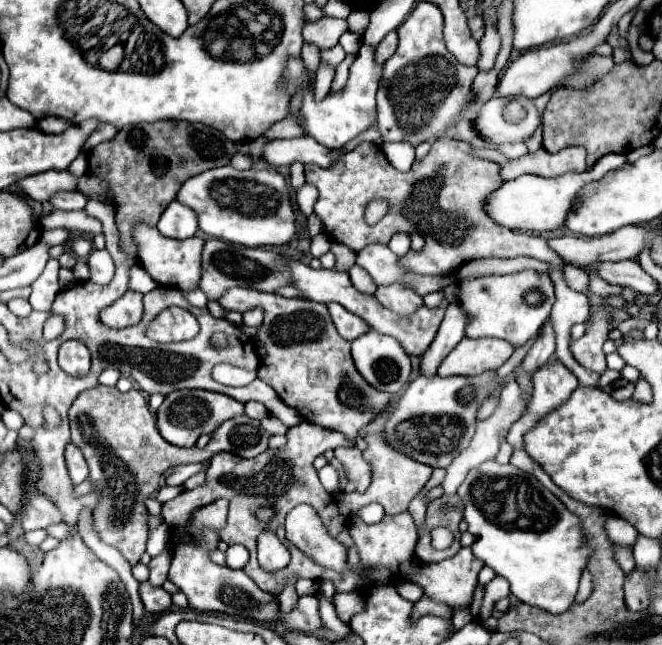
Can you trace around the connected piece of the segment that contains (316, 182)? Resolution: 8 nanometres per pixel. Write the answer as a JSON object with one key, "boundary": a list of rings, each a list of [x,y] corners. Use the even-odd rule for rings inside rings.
{"boundary":[[[440,137],[434,141],[430,153],[424,159],[416,159],[410,171],[398,171],[396,167],[390,165],[390,161],[386,159],[386,155],[382,153],[382,149],[378,145],[372,143],[360,143],[354,151],[344,153],[344,157],[340,157],[340,161],[336,161],[336,165],[330,165],[328,169],[318,167],[318,165],[306,165],[304,173],[306,173],[306,183],[314,185],[318,189],[318,201],[314,205],[314,213],[320,217],[322,225],[324,225],[324,233],[328,235],[330,241],[342,243],[346,247],[350,247],[352,251],[360,251],[364,249],[364,245],[370,245],[375,242],[380,244],[388,244],[390,237],[394,233],[420,233],[424,235],[424,239],[430,245],[430,269],[420,269],[420,273],[424,275],[440,275],[440,273],[450,273],[454,269],[458,269],[460,265],[464,265],[470,259],[478,259],[478,257],[518,257],[518,255],[526,255],[526,257],[534,257],[540,259],[544,263],[548,263],[550,269],[550,281],[554,283],[554,291],[556,291],[556,303],[552,307],[552,315],[550,321],[554,325],[556,331],[556,357],[578,377],[580,385],[586,387],[594,387],[598,381],[598,373],[592,373],[590,369],[584,369],[570,353],[570,327],[576,323],[584,323],[588,317],[588,299],[582,293],[576,293],[568,287],[568,283],[564,281],[564,261],[560,261],[560,257],[556,257],[556,253],[552,253],[552,249],[548,249],[548,241],[544,237],[534,237],[534,235],[526,235],[526,233],[514,233],[506,227],[496,225],[486,213],[484,213],[484,203],[488,193],[492,193],[496,187],[502,185],[502,179],[498,177],[498,165],[492,161],[484,161],[484,159],[476,159],[470,155],[472,147],[468,143],[456,141],[452,137]],[[374,199],[382,199],[388,201],[390,209],[388,213],[376,223],[376,225],[368,225],[364,221],[364,209],[368,207],[370,201]]]}

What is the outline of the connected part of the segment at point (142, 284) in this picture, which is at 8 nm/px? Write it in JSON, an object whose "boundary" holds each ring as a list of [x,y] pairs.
{"boundary":[[[134,263],[130,269],[130,291],[150,293],[152,289],[156,289],[156,281],[152,281],[152,277],[148,277],[148,273],[144,273],[138,263]]]}

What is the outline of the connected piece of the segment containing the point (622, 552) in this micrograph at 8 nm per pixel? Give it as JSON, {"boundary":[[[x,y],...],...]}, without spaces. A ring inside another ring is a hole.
{"boundary":[[[612,545],[612,551],[614,551],[614,561],[620,565],[620,569],[624,573],[630,573],[634,569],[634,561],[632,561],[632,549],[628,547],[622,547],[622,545]]]}

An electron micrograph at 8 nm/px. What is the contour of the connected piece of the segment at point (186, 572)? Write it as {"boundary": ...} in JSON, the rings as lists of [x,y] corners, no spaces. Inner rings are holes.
{"boundary":[[[218,499],[196,509],[184,527],[170,527],[172,565],[168,579],[188,597],[188,605],[196,611],[214,611],[270,623],[274,617],[278,617],[276,597],[258,589],[258,585],[244,571],[216,565],[210,559],[210,551],[216,549],[220,543],[218,531],[226,525],[226,517],[228,501]]]}

